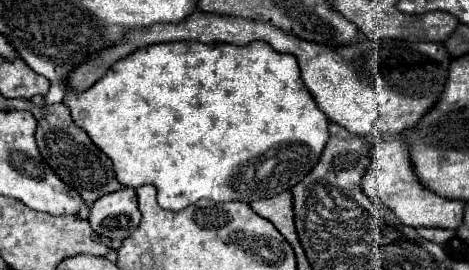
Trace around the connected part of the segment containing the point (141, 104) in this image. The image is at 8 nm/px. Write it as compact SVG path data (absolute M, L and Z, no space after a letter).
M164 42L164 44L152 44L146 48L134 50L130 56L118 60L94 86L90 86L86 92L66 94L64 104L70 108L74 122L86 130L86 134L92 138L104 154L112 160L116 178L126 188L140 188L144 184L152 184L158 190L158 204L162 208L170 210L182 210L198 202L200 198L208 198L214 202L254 202L260 198L274 198L286 190L292 190L318 162L326 142L328 142L328 118L320 112L316 106L312 94L304 86L300 78L298 62L292 54L280 54L272 50L266 42L252 42L246 46L234 46L234 44L200 44L200 42Z

